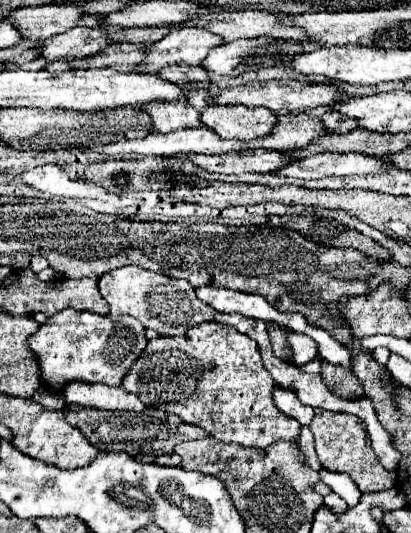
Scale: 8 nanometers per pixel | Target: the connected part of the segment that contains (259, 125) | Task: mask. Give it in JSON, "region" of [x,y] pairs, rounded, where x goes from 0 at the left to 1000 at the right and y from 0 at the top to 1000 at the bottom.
{"region":[[[504,199],[489,225],[538,259],[586,266],[655,255],[674,233],[674,218],[659,206],[596,199]]]}

